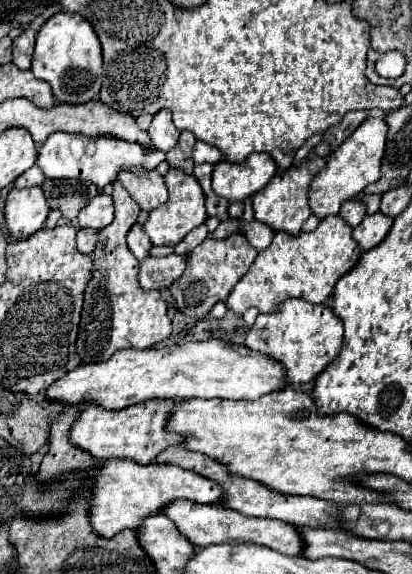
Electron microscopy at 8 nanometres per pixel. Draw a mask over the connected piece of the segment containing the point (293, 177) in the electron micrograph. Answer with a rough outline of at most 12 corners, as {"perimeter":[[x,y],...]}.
{"perimeter":[[309,156],[251,196],[255,220],[299,234],[325,158]]}

